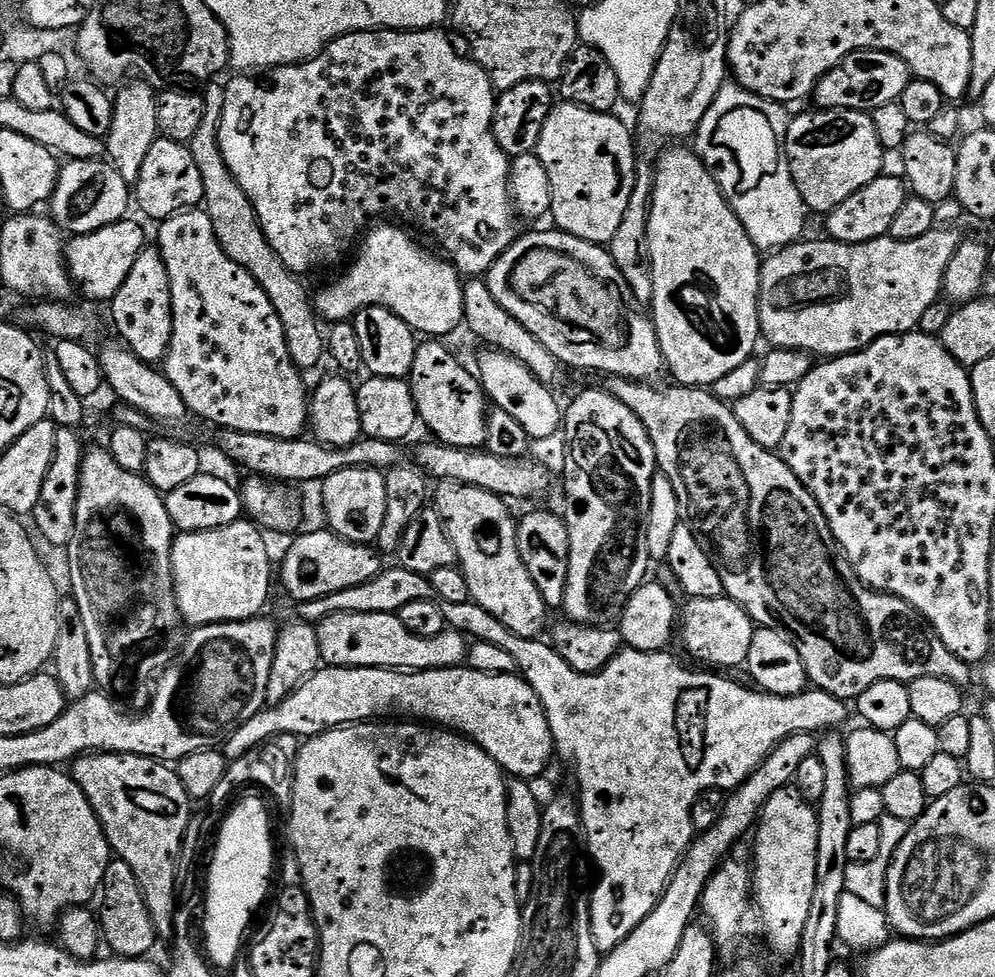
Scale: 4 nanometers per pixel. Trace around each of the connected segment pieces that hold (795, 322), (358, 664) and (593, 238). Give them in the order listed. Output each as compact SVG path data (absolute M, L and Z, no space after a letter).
M943 226L922 234L922 238L913 240L894 240L881 238L862 242L861 244L844 244L840 240L829 238L824 242L797 242L771 253L772 256L763 261L760 269L760 330L765 341L769 340L772 348L793 348L799 352L807 352L816 358L835 358L845 356L848 352L858 352L867 344L873 344L880 336L894 336L901 332L913 331L919 325L922 314L930 310L930 306L941 299L944 286L946 266L950 266L950 258L958 250L961 233L947 232Z
M339 612L319 621L320 659L333 668L391 668L424 672L428 668L458 668L467 661L469 637L445 630L434 638L418 638L402 626L396 614L350 614Z
M560 102L546 118L546 126L542 126L535 153L550 177L550 216L556 219L555 227L591 244L611 245L614 234L618 234L618 226L622 226L622 220L626 218L626 208L630 206L630 196L636 185L638 148L634 143L633 129L631 132L612 112L595 112L577 104Z

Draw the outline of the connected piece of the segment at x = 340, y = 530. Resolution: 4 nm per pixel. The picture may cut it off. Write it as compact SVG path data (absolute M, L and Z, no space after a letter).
M347 468L338 470L338 474L330 474L322 482L324 488L324 516L328 519L327 527L337 536L346 538L355 544L375 545L378 534L382 530L382 522L386 519L386 482L384 472L378 468Z

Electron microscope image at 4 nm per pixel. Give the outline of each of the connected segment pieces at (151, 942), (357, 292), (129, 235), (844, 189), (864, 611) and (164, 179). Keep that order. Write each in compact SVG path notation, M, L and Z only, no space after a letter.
M114 858L108 864L103 876L102 900L104 909L99 909L98 919L103 943L109 948L109 953L126 960L139 960L149 955L148 951L158 943L156 923L150 918L150 910L144 901L144 893L133 870L126 862Z
M396 224L389 225L373 227L363 237L365 240L348 272L315 297L317 313L333 324L353 319L364 308L384 308L402 318L414 332L444 338L463 325L461 275L447 259L420 248L409 231Z
M125 218L85 236L72 236L66 244L68 274L75 287L92 300L111 302L114 294L122 290L122 282L130 278L130 269L138 262L138 254L146 246L144 228L133 218Z
M811 111L791 117L784 151L788 153L788 165L805 209L827 214L885 171L886 153L882 142L878 142L878 130L874 130L869 113Z
M609 376L606 383L608 383L606 384L607 392L621 400L642 422L656 451L656 467L666 474L666 478L670 478L670 482L674 482L674 490L680 499L680 507L686 513L692 527L699 533L701 546L708 551L708 555L716 564L727 599L742 605L747 610L749 618L759 627L783 629L787 635L795 638L796 649L802 658L802 666L806 666L809 681L819 691L830 694L839 700L852 702L857 696L870 690L870 686L874 686L874 682L879 680L911 682L918 678L946 678L957 684L961 690L967 689L967 684L972 680L973 669L970 665L962 658L950 654L950 650L942 642L942 638L933 630L927 620L921 618L902 598L890 596L886 592L878 592L876 589L868 587L867 584L863 584L856 577L854 566L848 560L847 554L840 549L840 543L828 528L826 514L822 514L822 510L816 499L810 494L810 490L806 490L802 486L802 482L792 473L790 466L786 466L786 462L780 459L775 451L764 448L758 442L754 442L750 438L750 434L746 434L742 422L738 422L735 411L725 401L719 400L711 391L702 388L685 388L683 386L656 388L660 386L652 382L627 380L621 376Z
M159 138L147 151L146 160L134 185L134 200L155 222L163 222L179 212L199 208L204 203L202 174L194 162L194 154L188 144Z

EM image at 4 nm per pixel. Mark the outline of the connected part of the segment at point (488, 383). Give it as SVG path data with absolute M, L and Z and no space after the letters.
M488 350L480 360L478 379L484 385L484 394L495 407L506 410L510 418L522 425L522 430L532 440L541 440L557 435L562 428L562 404L552 397L553 389L543 384L522 362L506 352Z

